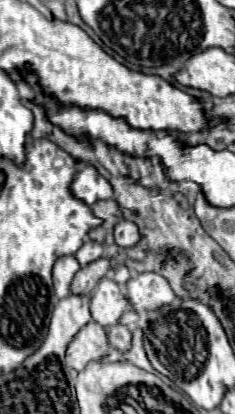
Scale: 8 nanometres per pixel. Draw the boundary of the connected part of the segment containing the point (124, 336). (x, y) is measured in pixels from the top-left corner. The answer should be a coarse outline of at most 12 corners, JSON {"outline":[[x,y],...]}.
{"outline":[[124,325],[108,329],[110,343],[128,351],[132,345],[132,333]]}

